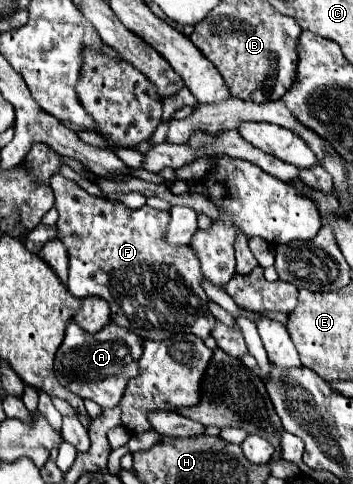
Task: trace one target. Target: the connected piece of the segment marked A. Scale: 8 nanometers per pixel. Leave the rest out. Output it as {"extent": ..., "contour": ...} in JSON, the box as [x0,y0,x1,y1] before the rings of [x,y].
{"extent":[55,322,143,408],"contour":[[[71,322],[55,356],[55,374],[57,378],[71,378],[71,392],[77,396],[89,398],[103,408],[115,408],[127,382],[139,374],[137,362],[143,354],[141,344],[143,340],[139,336],[115,324],[107,324],[97,334],[89,334]]]}

